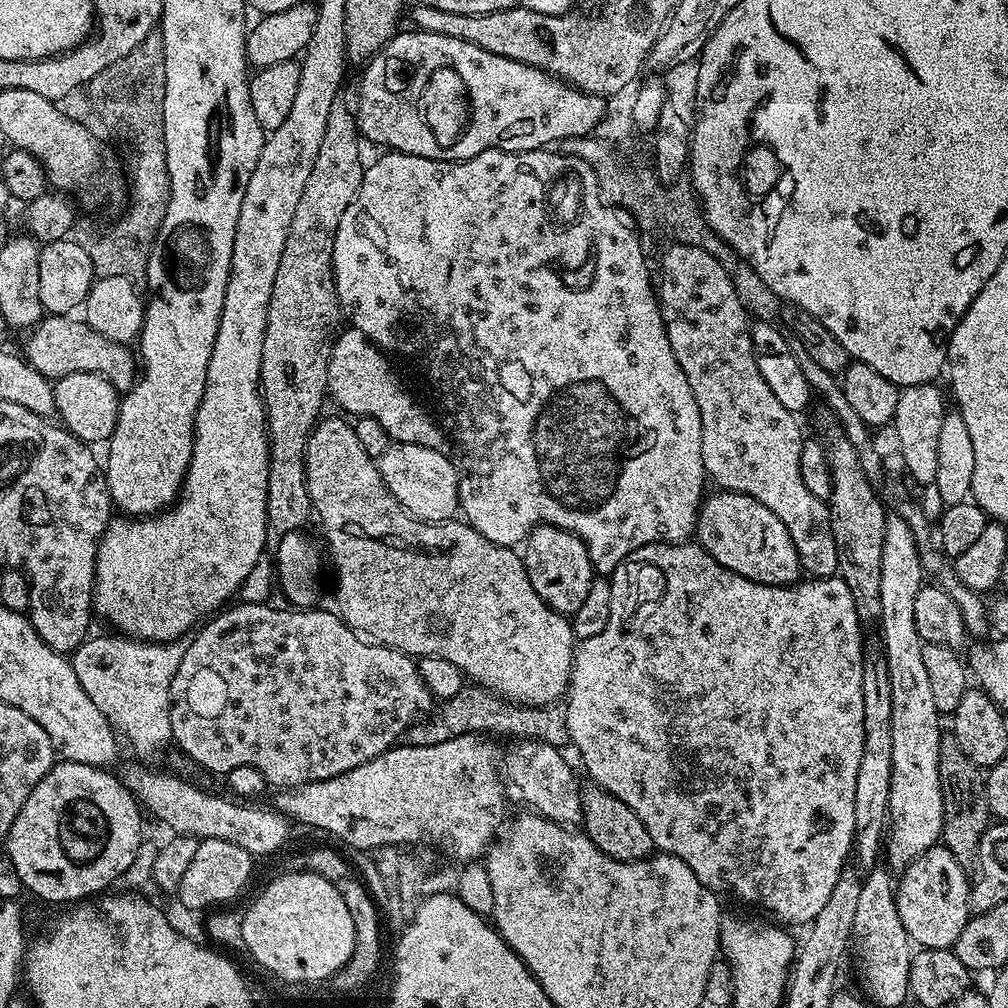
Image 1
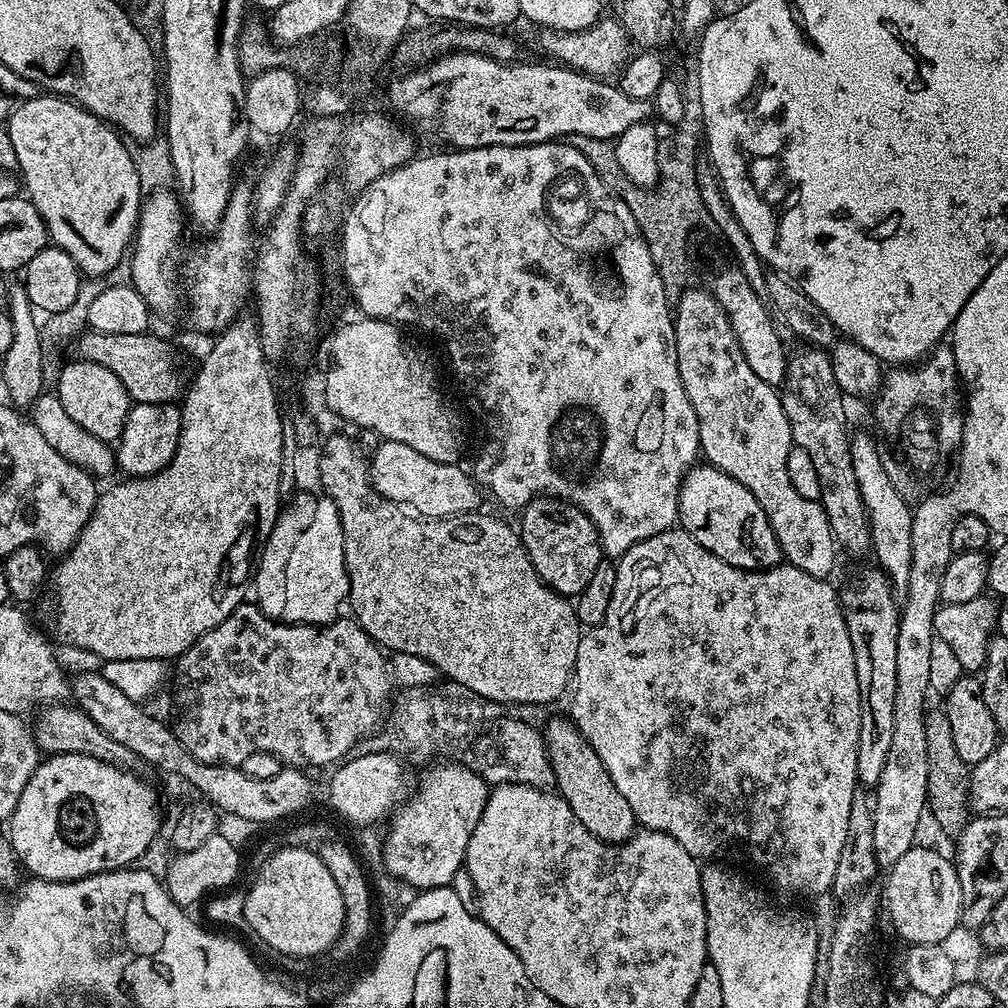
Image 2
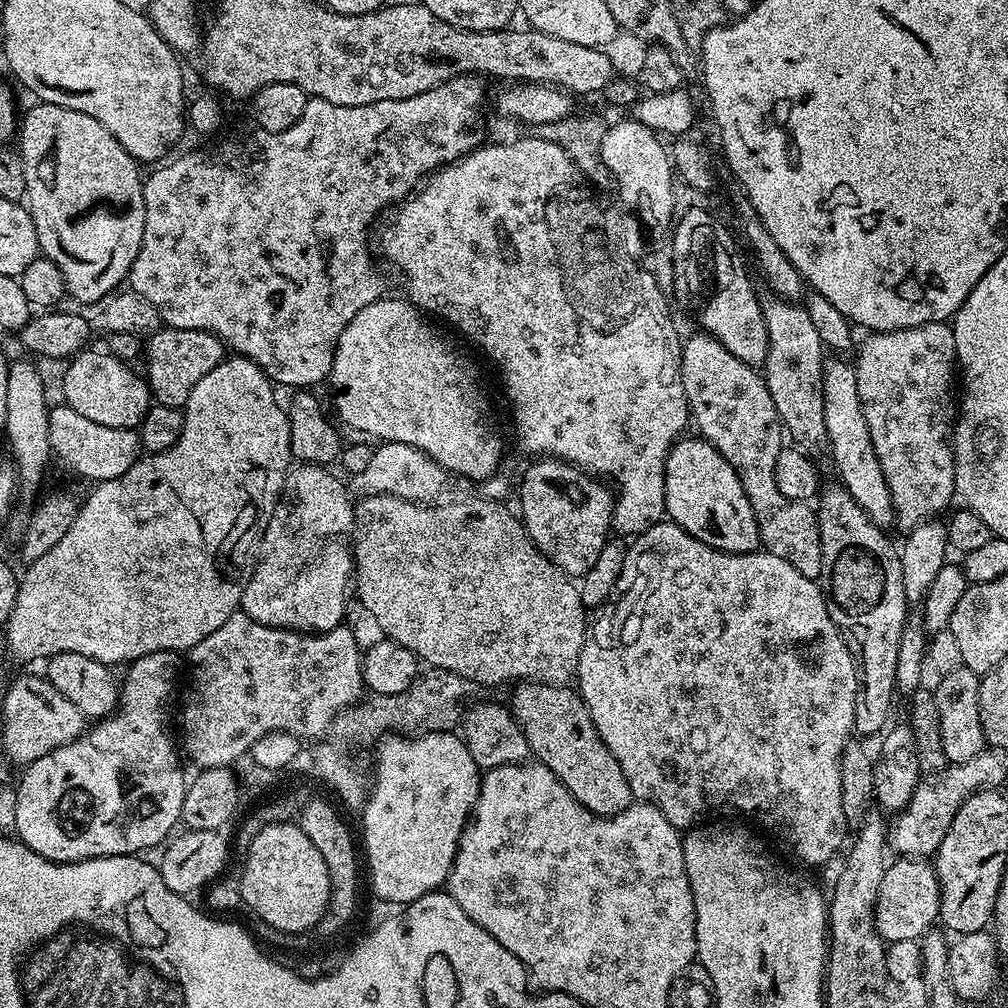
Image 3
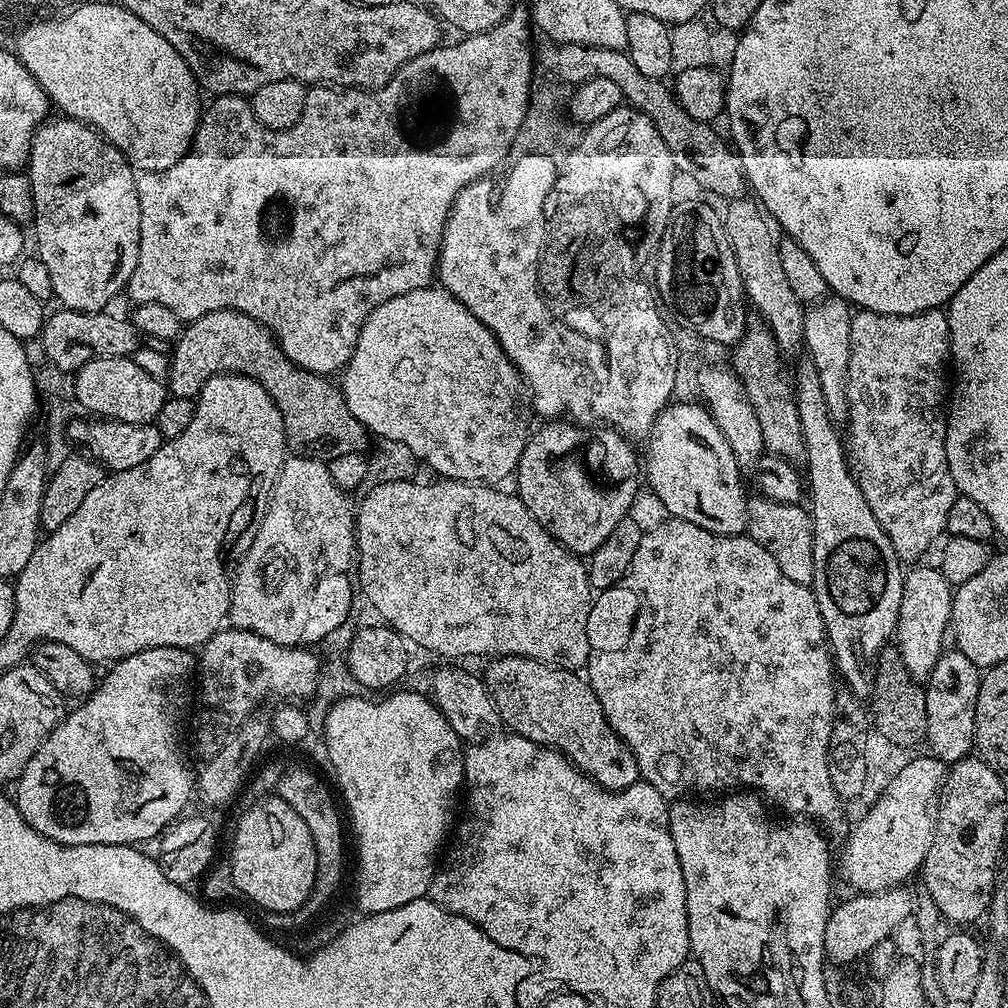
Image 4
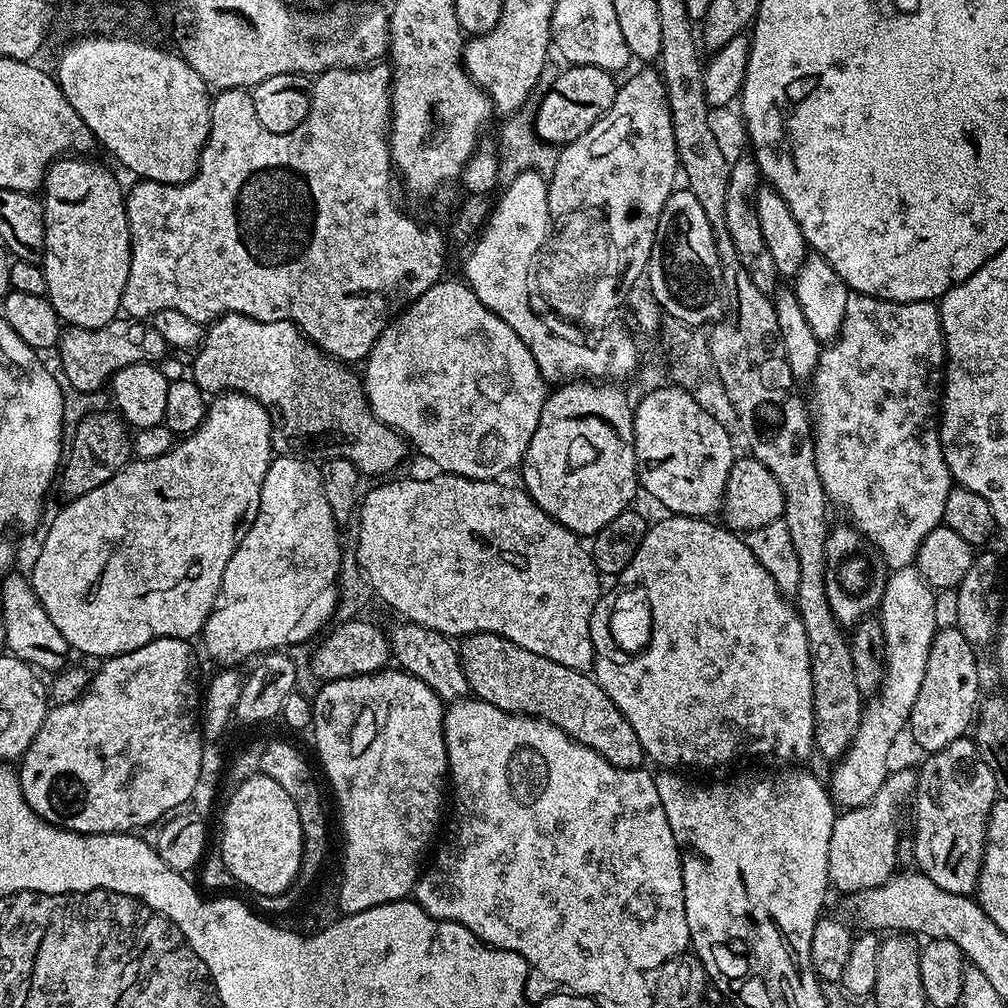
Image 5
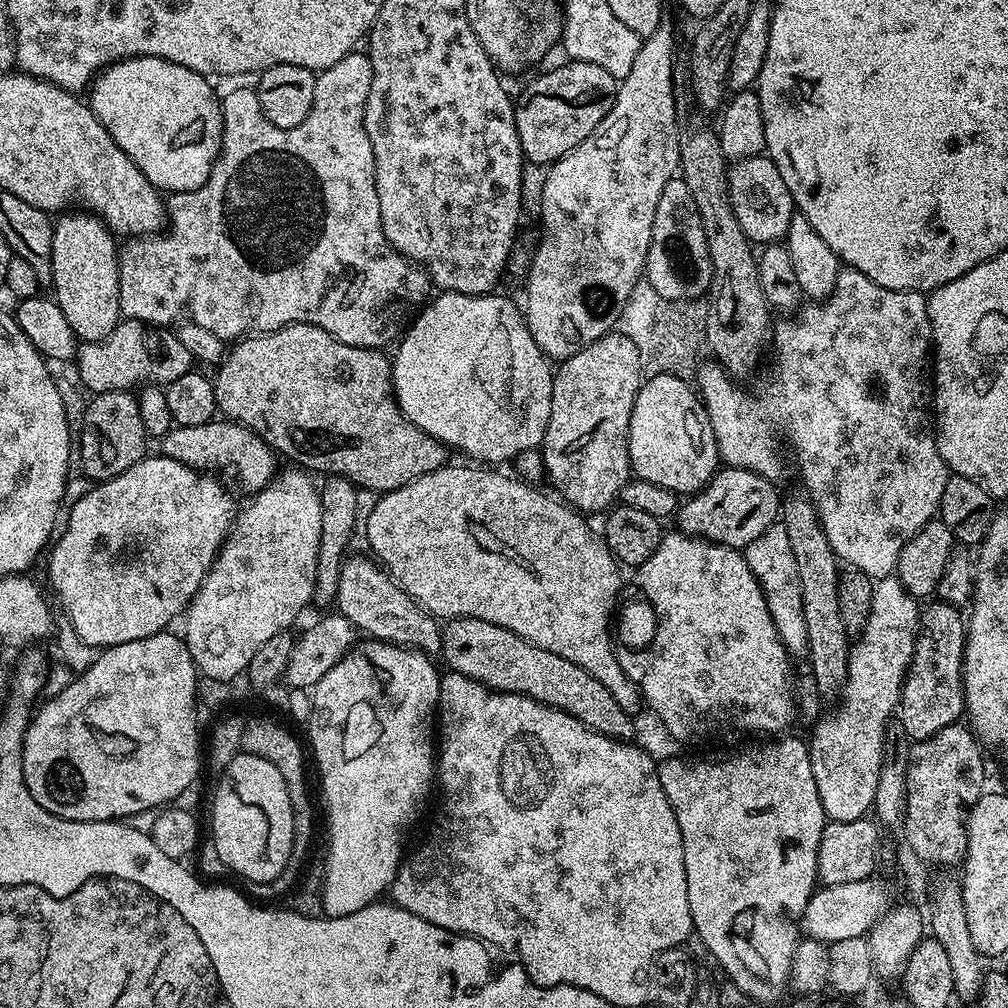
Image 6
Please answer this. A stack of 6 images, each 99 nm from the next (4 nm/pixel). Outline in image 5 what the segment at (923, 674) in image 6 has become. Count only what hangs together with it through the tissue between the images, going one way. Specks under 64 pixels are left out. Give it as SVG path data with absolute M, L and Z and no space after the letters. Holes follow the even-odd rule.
M942 628L937 631L930 646L930 658L926 658L926 675L922 677L922 686L918 689L918 698L914 698L912 713L908 719L907 731L912 732L912 740L921 748L921 753L940 752L950 742L965 739L964 732L973 727L978 705L982 700L980 694L980 668L976 665L977 649L965 638L959 628Z

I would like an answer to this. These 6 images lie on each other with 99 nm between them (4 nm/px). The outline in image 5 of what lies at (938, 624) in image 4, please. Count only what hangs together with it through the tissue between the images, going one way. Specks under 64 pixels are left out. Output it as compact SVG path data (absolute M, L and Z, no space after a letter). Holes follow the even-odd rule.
M897 568L889 571L886 590L882 594L882 602L878 609L878 615L884 631L884 683L878 691L865 703L864 713L860 719L860 729L852 744L846 749L843 756L835 761L832 772L832 784L830 780L830 795L841 809L857 808L883 786L885 778L890 771L888 755L892 752L892 743L903 733L908 726L908 719L914 706L914 698L918 698L918 689L922 686L922 677L926 675L926 658L930 658L930 646L937 634L937 626L934 622L934 598L936 592L922 578L917 568Z

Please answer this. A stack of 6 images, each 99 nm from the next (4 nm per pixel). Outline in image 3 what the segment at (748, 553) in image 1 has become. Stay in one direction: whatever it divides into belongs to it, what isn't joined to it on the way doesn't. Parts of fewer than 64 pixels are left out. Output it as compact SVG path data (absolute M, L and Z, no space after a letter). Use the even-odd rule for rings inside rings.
M685 435L673 444L668 451L666 466L664 467L664 481L666 482L666 502L664 510L667 519L682 530L686 530L694 538L706 542L706 546L717 548L723 552L746 554L757 551L761 547L760 527L754 518L754 510L750 510L750 498L746 498L746 490L730 462L722 458L722 454L709 440L699 435Z

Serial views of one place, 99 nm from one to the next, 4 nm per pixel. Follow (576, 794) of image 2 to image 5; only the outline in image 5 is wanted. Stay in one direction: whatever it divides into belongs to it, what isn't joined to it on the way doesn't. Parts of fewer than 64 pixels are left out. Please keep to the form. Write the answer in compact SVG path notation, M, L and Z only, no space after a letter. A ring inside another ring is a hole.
M489 632L463 637L458 651L475 699L490 702L490 706L498 706L498 710L550 722L582 746L602 754L602 758L616 768L638 768L645 763L642 742L638 742L634 726L626 722L622 710L610 702L606 690L602 690L587 671L550 662L550 658L530 654L530 650L522 650L522 646Z

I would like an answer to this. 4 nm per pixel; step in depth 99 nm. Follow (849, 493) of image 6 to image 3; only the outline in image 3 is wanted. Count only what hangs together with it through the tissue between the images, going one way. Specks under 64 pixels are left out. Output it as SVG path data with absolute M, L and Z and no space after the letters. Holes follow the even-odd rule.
M951 323L923 324L917 328L903 328L893 332L873 332L865 335L864 345L855 353L854 367L858 378L858 398L862 402L862 414L866 414L866 426L870 426L870 438L874 442L874 450L878 454L878 462L882 462L882 474L890 486L890 494L896 511L895 527L911 530L919 524L925 523L928 516L936 516L947 504L953 503L954 494L954 458L952 457L952 430L958 415L958 400L952 391L958 388L958 365L956 362L956 347Z

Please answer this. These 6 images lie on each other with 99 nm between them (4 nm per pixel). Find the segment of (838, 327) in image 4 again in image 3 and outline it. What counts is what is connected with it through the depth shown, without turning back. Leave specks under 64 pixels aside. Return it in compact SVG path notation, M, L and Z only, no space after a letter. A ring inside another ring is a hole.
M828 358L824 361L824 373L821 380L822 402L825 410L825 426L828 434L827 449L832 450L832 462L836 466L839 483L846 490L850 490L850 496L866 510L866 514L878 527L888 530L895 525L896 511L890 494L890 486L882 474L882 462L878 462L878 454L874 450L874 442L870 438L870 426L866 426L866 414L862 414L862 402L858 398L858 378L855 367L848 364L844 358Z

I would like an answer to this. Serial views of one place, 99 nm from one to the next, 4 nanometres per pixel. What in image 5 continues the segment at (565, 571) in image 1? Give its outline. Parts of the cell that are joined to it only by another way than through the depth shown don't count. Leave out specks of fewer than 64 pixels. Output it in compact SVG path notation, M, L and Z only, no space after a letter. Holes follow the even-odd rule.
M577 378L571 382L565 382L555 390L549 391L548 399L544 401L542 406L542 418L538 418L538 430L534 430L534 438L530 438L530 446L526 446L526 454L522 461L522 473L524 472L524 481L522 487L528 496L542 510L546 510L546 514L550 514L550 518L554 518L562 526L566 526L566 530L570 530L576 536L581 538L595 537L609 524L614 522L614 518L618 518L618 514L629 511L633 507L632 499L638 493L638 477L636 475L636 439L634 438L634 415L633 401L628 401L628 396L619 388L621 386L616 382L593 382L588 378Z

